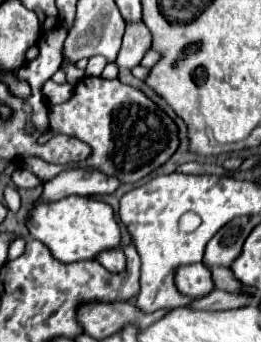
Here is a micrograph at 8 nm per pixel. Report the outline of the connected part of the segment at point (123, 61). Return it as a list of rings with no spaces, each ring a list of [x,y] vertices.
[[[140,21],[137,23],[127,23],[123,35],[123,43],[119,49],[119,57],[115,63],[119,67],[135,67],[143,59],[145,51],[151,49],[151,33],[146,25]]]

